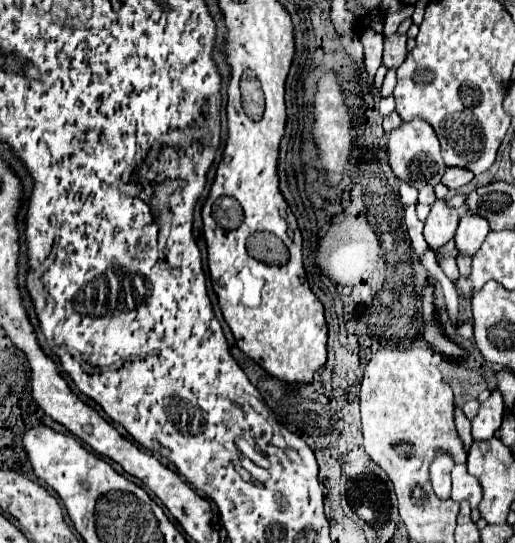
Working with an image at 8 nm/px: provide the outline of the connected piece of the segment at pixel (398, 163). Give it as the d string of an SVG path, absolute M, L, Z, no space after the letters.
M416 118L416 122L404 122L400 128L388 134L388 162L392 166L392 172L396 178L408 184L430 184L436 186L446 170L442 154L440 154L440 144L438 138L424 120Z

